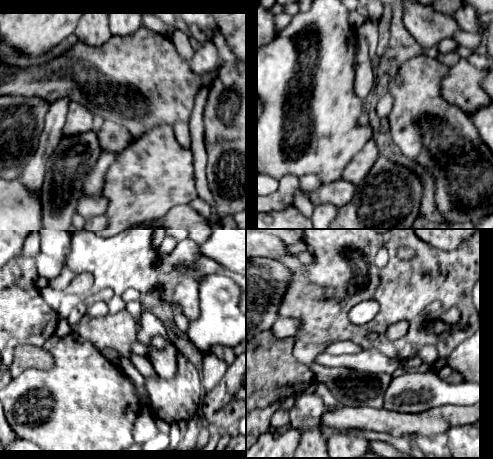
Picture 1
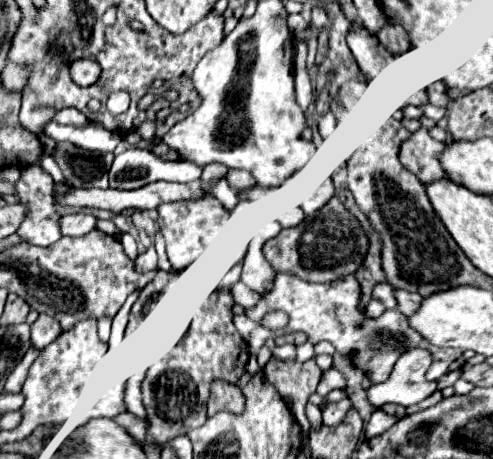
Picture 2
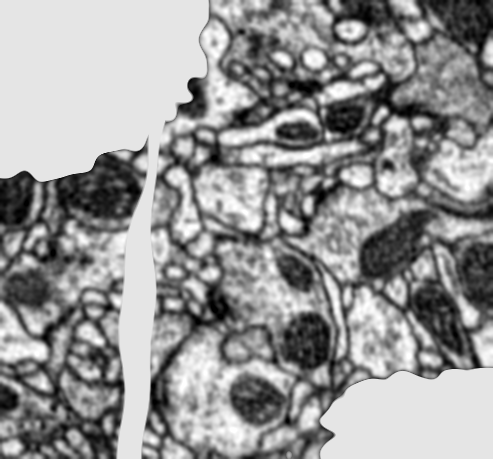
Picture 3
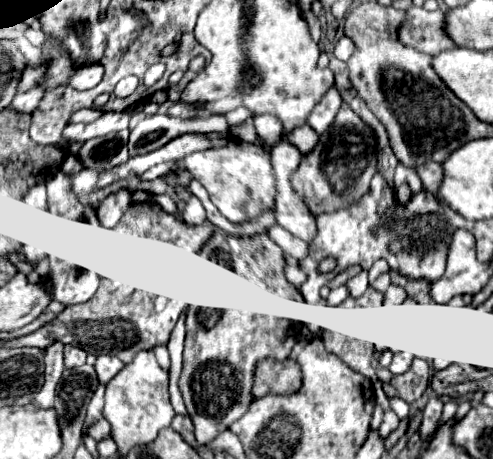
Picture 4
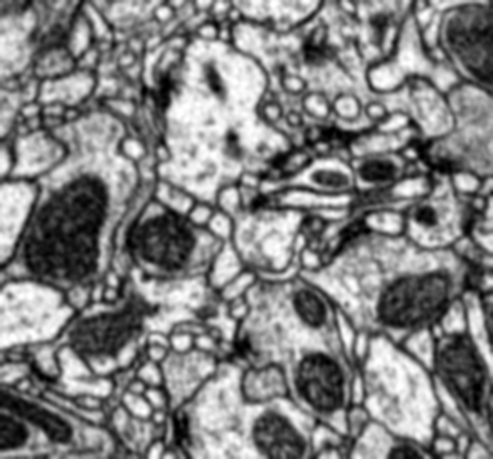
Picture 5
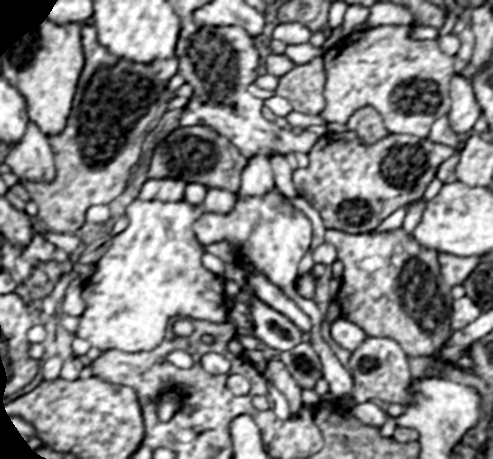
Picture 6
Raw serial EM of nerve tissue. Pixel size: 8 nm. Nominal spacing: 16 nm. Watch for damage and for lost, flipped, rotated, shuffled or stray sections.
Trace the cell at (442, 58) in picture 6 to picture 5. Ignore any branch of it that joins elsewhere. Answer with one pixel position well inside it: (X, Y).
(227, 439)

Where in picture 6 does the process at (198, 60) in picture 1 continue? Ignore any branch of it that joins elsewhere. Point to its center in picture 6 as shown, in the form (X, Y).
(326, 253)

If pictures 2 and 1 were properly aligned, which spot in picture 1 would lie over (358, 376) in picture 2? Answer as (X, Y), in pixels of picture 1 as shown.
(170, 314)

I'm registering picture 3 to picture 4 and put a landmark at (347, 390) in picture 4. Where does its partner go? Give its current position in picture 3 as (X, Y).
(177, 382)

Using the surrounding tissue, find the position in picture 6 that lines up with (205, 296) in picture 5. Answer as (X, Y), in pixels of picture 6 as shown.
(262, 145)

